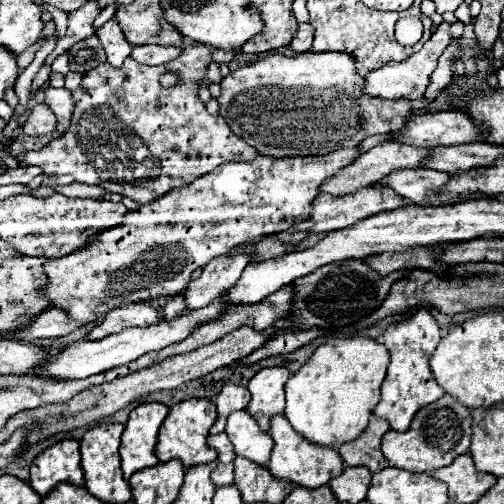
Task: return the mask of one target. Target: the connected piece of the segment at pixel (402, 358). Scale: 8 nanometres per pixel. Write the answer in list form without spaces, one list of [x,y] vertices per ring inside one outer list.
[[[422,307],[412,317],[388,325],[388,329],[382,335],[382,343],[390,351],[390,365],[388,365],[386,379],[382,383],[382,397],[374,413],[386,419],[392,429],[406,431],[418,409],[422,409],[424,405],[444,395],[444,389],[436,383],[430,363],[428,363],[434,349],[440,343],[440,327],[436,319],[430,315],[430,311]]]

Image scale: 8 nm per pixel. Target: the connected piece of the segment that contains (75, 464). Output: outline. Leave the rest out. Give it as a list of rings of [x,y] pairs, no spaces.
[[[64,439],[40,451],[30,465],[30,485],[38,495],[48,495],[58,483],[84,485],[78,441]]]

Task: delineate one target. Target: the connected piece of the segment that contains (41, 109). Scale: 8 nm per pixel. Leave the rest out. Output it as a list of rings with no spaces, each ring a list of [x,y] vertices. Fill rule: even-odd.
[[[40,103],[24,121],[22,131],[26,135],[46,135],[46,133],[52,133],[54,127],[56,127],[56,117],[48,107],[44,107],[44,103]]]

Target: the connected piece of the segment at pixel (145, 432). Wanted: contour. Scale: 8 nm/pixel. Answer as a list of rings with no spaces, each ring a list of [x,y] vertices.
[[[142,403],[130,411],[130,419],[122,433],[120,445],[124,479],[130,479],[132,473],[140,469],[160,463],[154,447],[158,439],[158,429],[166,415],[168,407],[162,403]]]

